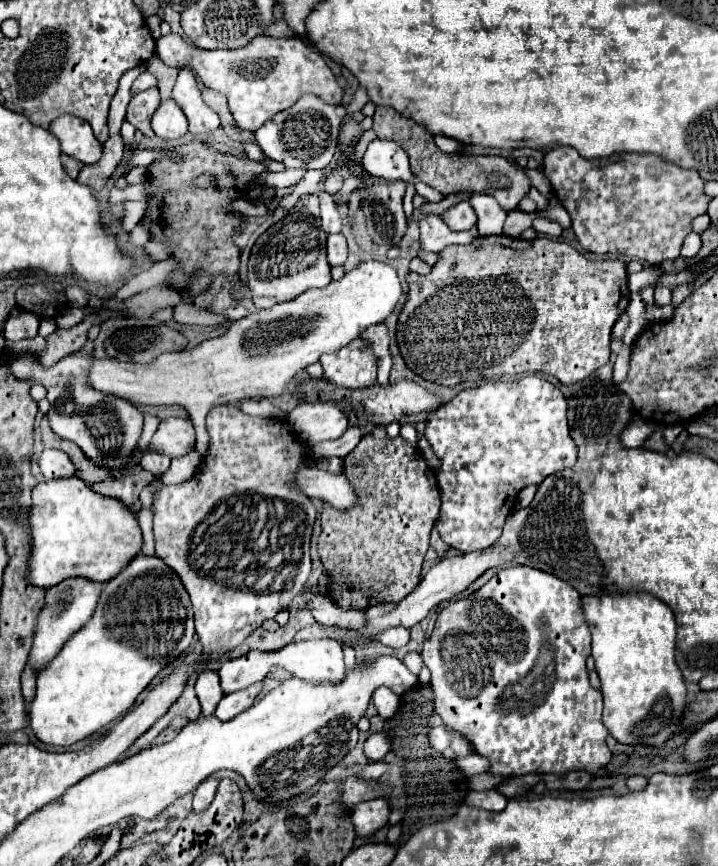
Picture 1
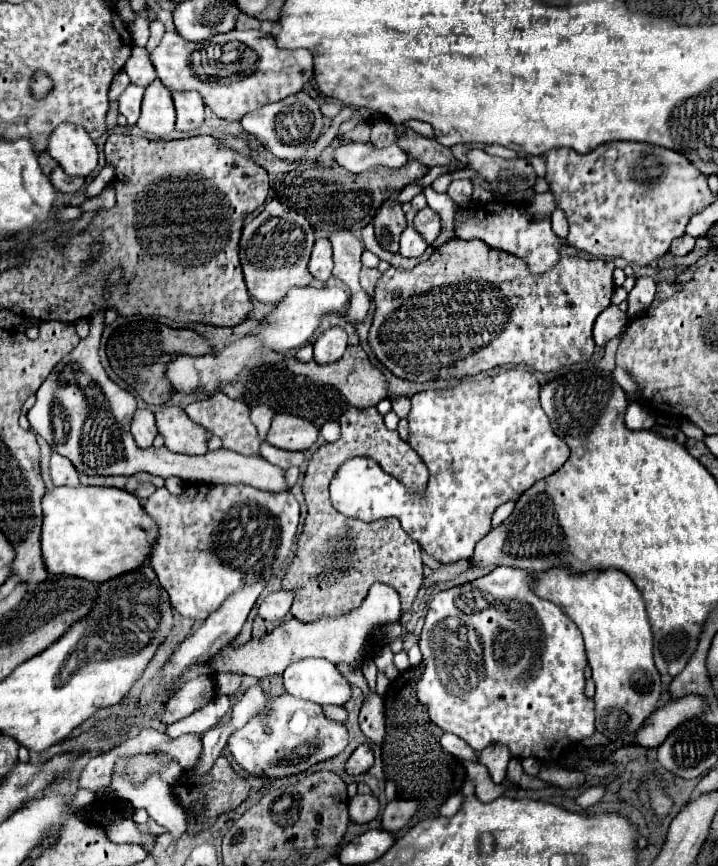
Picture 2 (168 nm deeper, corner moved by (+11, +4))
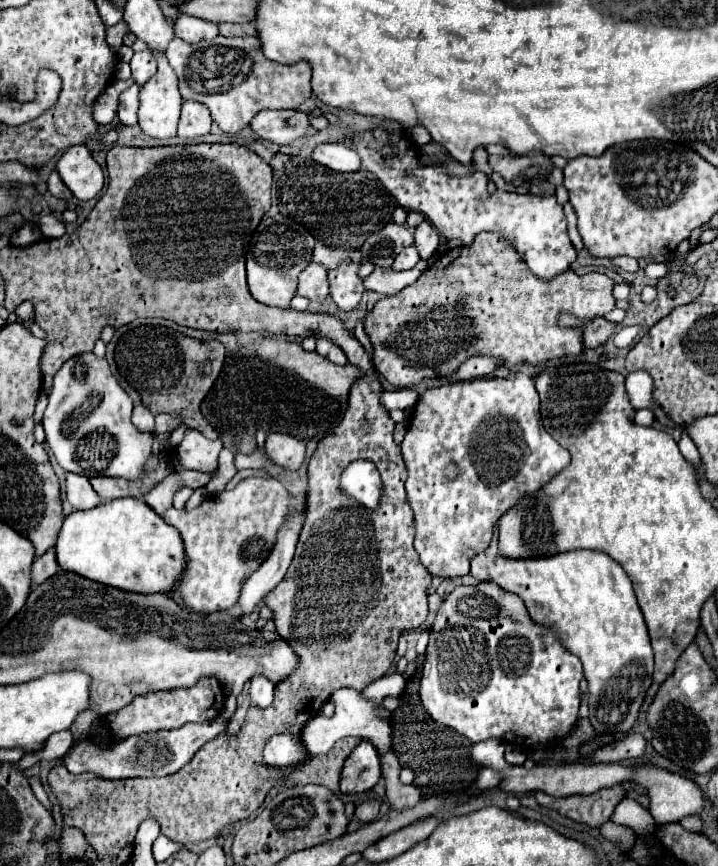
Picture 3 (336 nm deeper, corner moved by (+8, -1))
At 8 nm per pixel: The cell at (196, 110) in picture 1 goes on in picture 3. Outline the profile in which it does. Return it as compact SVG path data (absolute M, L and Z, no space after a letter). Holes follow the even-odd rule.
M183 101L181 119L179 119L179 137L193 139L207 135L211 131L211 113L203 103Z

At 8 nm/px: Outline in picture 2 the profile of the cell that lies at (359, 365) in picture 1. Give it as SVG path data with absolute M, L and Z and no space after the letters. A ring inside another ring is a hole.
M330 328L314 342L314 360L318 364L330 364L342 358L348 346L348 336L342 328Z

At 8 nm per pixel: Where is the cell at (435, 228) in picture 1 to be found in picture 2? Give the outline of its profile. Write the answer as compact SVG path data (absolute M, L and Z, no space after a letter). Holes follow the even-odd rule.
M406 228L402 232L402 240L400 240L400 254L406 258L418 258L424 254L424 250L428 248L426 240L414 230L414 228Z

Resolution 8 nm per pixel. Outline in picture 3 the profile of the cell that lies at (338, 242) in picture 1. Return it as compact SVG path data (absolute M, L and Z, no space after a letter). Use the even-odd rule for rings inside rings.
M309 263L303 273L299 275L299 287L297 295L307 297L311 301L323 301L329 297L329 283L327 283L327 269L323 265Z

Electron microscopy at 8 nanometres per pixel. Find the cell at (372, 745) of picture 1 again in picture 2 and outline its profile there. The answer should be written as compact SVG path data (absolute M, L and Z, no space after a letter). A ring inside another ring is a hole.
M360 744L348 758L346 770L348 770L348 774L360 774L360 772L366 772L372 764L374 764L372 748L368 744Z

